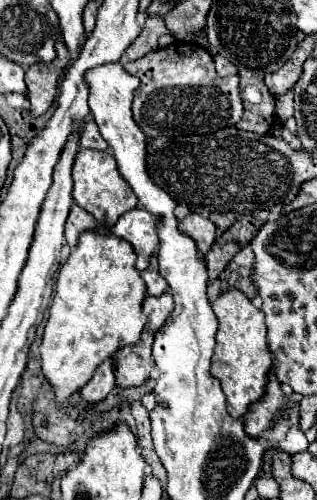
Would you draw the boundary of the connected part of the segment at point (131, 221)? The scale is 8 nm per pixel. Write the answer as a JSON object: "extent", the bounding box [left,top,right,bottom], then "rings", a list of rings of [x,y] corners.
{"extent":[110,209,158,271],"rings":[[[132,209],[128,213],[124,213],[118,223],[114,227],[110,227],[110,233],[128,241],[132,247],[134,247],[134,253],[138,255],[136,259],[136,271],[144,271],[149,266],[150,255],[156,253],[156,247],[158,247],[158,239],[156,239],[156,217],[150,215],[148,211],[142,211],[142,209]]]}

